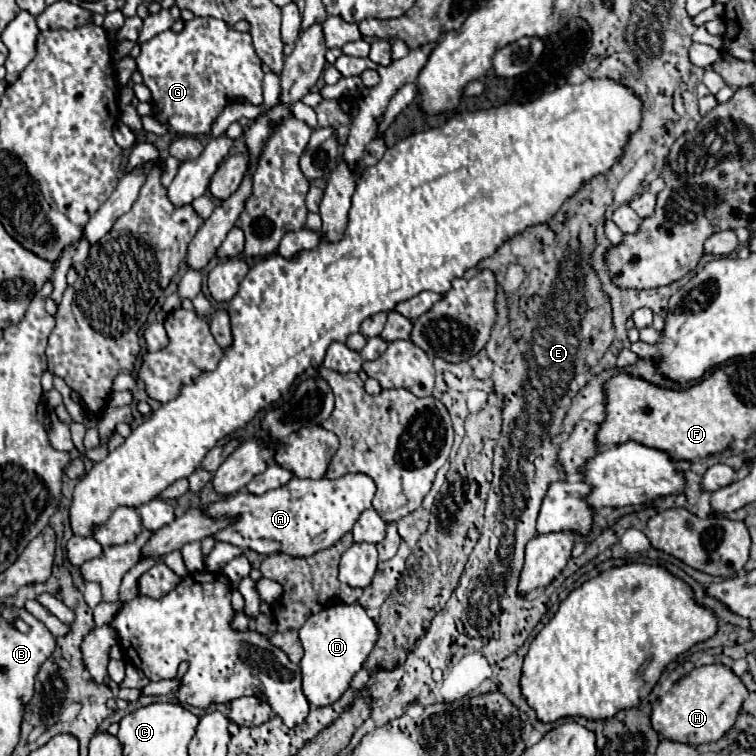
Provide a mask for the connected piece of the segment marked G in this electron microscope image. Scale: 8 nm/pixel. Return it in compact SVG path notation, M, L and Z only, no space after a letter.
M194 18L184 24L182 32L160 32L152 40L140 46L140 56L136 58L138 72L144 78L144 84L152 92L154 116L158 120L170 122L170 134L176 136L202 136L210 132L214 118L224 110L230 100L246 100L254 106L262 106L262 62L258 60L252 38L248 32L236 32L222 20Z

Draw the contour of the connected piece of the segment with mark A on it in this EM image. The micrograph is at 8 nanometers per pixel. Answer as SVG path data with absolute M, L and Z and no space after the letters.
M344 474L336 480L294 478L282 488L270 490L262 496L238 492L222 502L210 504L206 512L210 512L210 516L240 516L238 524L230 524L230 528L218 532L214 540L250 548L258 554L284 552L290 556L312 556L334 546L346 532L352 530L358 516L372 506L374 492L376 484L366 474Z

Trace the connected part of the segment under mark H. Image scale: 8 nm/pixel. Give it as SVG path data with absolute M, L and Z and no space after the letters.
M724 664L694 668L690 674L680 678L668 694L662 696L660 706L652 708L652 728L668 740L684 742L690 746L716 742L734 726L746 696L748 690L742 680Z

